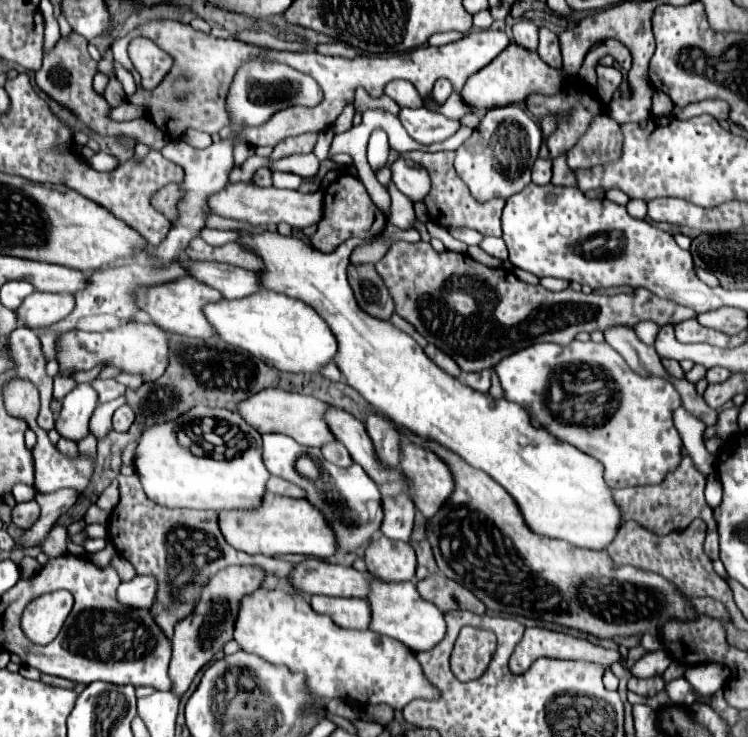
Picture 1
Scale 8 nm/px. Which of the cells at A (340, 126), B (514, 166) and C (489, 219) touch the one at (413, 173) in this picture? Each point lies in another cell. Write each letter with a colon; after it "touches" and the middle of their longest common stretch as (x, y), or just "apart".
A: apart
B: apart
C: touches (425, 168)

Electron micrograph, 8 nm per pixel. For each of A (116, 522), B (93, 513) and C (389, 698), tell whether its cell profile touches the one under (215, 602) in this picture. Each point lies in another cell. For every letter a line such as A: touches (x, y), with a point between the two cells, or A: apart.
A: touches (207, 582)
B: apart
C: touches (238, 608)

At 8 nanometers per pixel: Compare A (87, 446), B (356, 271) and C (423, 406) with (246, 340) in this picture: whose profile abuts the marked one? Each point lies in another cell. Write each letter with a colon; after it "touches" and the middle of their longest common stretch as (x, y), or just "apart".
A: apart
B: apart
C: touches (313, 310)

